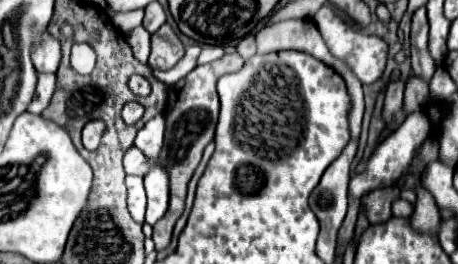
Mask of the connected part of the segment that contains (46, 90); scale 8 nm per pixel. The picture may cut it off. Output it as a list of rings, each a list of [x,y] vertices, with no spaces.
[[[38,74],[38,86],[36,86],[36,96],[28,108],[32,114],[42,114],[42,110],[50,104],[50,98],[56,88],[56,76],[54,74]]]

